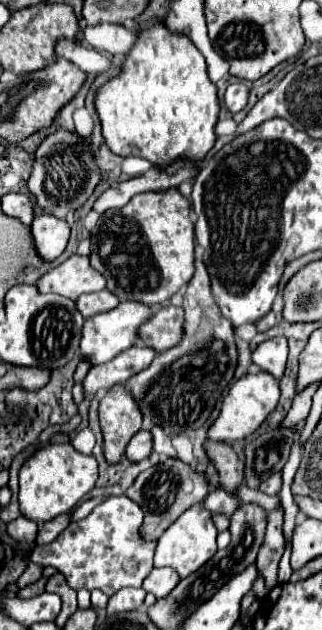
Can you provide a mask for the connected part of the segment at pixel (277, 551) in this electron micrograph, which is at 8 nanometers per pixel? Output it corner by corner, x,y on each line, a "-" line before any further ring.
282,506
268,513
264,543
262,543
258,559
256,559
256,567
264,575
268,589
272,589
278,583
278,579
276,579
278,561
280,561
280,555
284,553
283,515

